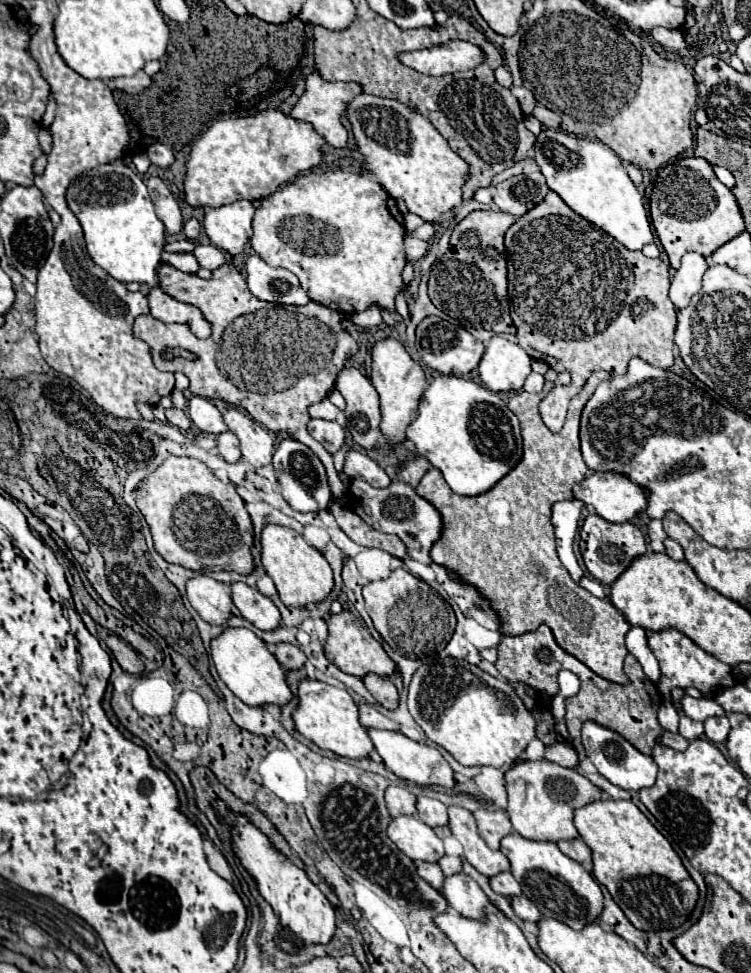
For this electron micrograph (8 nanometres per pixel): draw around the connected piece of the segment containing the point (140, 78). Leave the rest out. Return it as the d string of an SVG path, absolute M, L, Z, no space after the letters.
M139 71L137 75L133 77L119 77L119 79L113 79L113 85L117 91L123 91L123 93L141 93L143 89L147 89L151 83L151 79Z

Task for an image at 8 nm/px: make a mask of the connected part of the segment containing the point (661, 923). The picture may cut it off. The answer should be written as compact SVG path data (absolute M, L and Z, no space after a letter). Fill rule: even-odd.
M593 801L575 811L575 827L593 851L593 875L609 889L627 919L641 931L681 927L693 913L699 889L681 857L631 801Z

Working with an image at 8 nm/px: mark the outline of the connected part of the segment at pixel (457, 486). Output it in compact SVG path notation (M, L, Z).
M441 375L423 391L419 403L419 417L407 427L407 439L415 443L417 455L427 457L433 467L443 471L445 481L459 495L485 493L521 459L521 427L517 415L497 393L493 393L485 385L457 375Z

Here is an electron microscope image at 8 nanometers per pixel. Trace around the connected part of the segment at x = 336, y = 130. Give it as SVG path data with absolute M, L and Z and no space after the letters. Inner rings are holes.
M315 69L311 75L307 75L305 81L305 93L299 97L297 105L291 109L291 117L303 119L313 123L315 131L321 133L331 147L345 147L349 139L349 129L343 125L343 115L347 113L347 103L355 99L355 95L363 93L363 85L359 83L331 83L321 79L319 71Z

